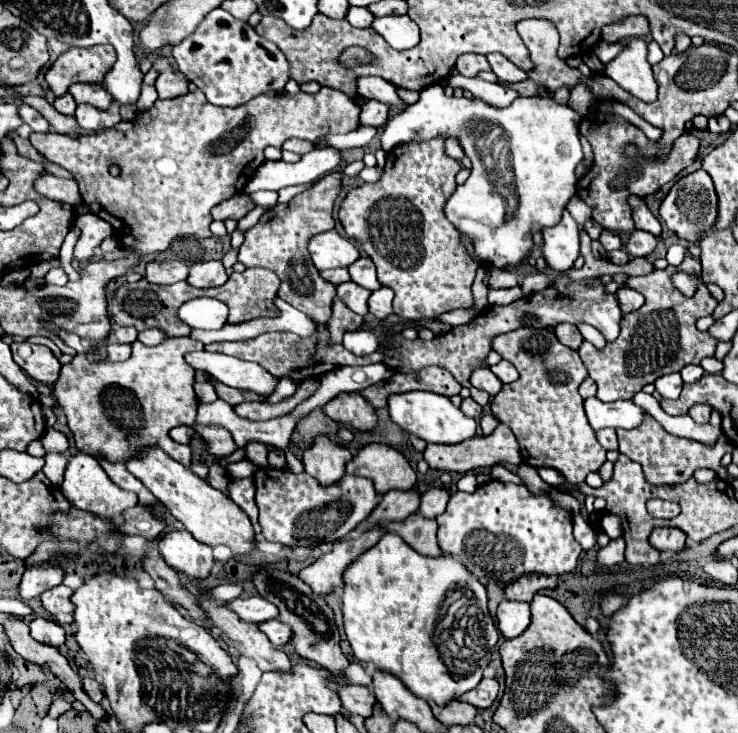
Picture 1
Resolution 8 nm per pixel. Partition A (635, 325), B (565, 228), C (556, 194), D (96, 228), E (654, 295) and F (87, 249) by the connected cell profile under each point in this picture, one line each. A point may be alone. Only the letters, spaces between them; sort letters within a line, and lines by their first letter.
A E
B
C
D F

